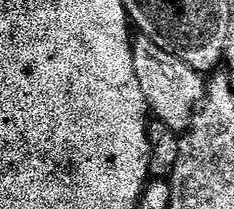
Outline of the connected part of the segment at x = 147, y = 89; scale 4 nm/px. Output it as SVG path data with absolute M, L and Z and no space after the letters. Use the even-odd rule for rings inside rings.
M160 44L157 45L151 46L145 57L136 56L137 74L143 93L149 100L152 116L156 120L158 117L167 128L174 129L177 135L181 135L193 124L194 116L207 96L207 81L183 59L179 59Z

